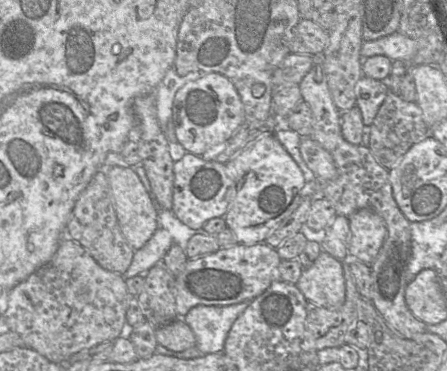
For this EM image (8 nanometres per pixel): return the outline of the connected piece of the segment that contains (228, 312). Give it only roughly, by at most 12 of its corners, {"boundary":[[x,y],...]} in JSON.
{"boundary":[[249,301],[193,307],[182,318],[203,354],[223,353]]}

